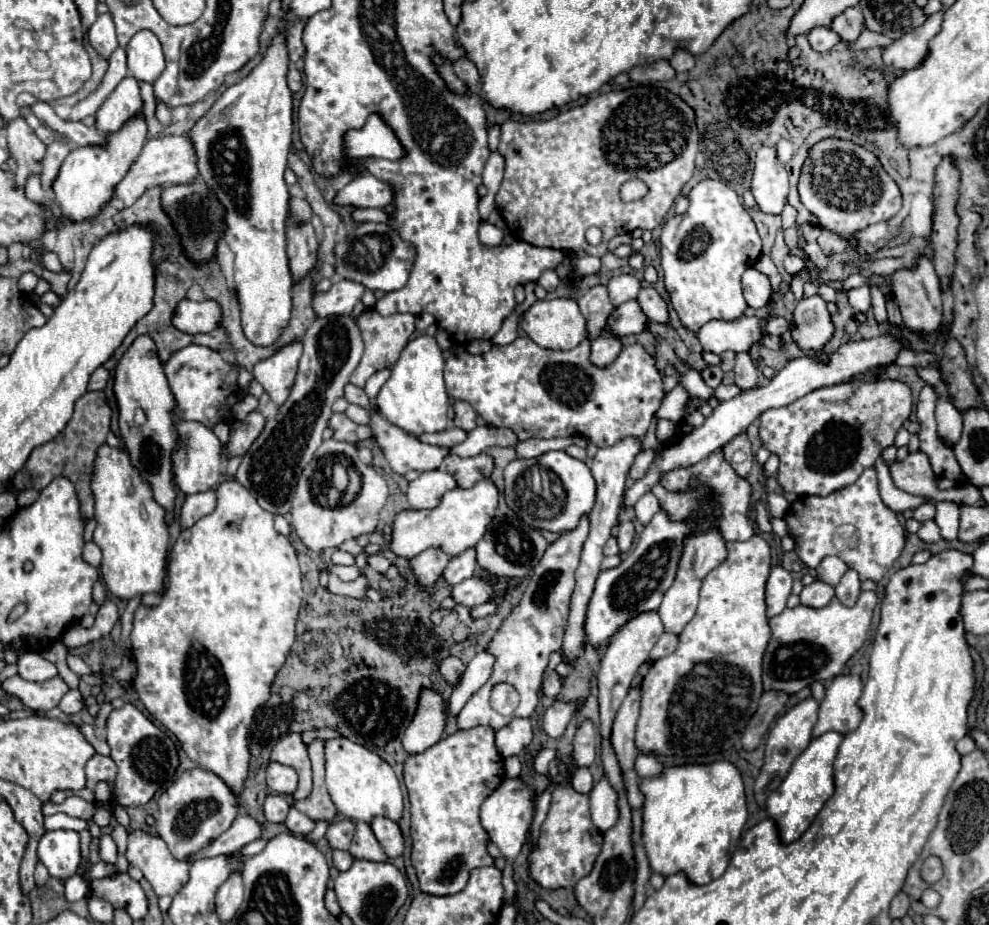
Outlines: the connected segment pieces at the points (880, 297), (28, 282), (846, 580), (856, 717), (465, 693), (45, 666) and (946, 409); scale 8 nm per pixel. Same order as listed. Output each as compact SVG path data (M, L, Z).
M877 287L871 289L871 299L873 299L873 313L877 321L887 321L887 311L885 311L885 295Z
M27 271L27 273L23 273L23 275L19 277L19 289L21 289L23 293L31 293L31 291L35 289L35 285L37 285L37 275L35 275L35 273Z
M849 569L849 571L841 577L839 585L835 587L835 595L837 595L837 599L839 599L845 607L853 607L855 601L857 601L857 597L859 597L859 591L861 591L859 587L861 587L861 581L859 581L857 571L855 571L855 569Z
M837 675L829 683L825 699L819 703L819 719L813 737L827 731L853 731L863 719L863 709L859 707L861 691L863 681L859 675Z
M477 653L465 667L459 683L453 689L453 695L449 699L447 705L447 713L459 713L463 709L463 705L469 701L469 697L481 687L485 685L485 681L489 679L493 669L493 655L489 653Z
M23 653L17 661L17 667L19 667L19 675L27 681L47 681L47 679L53 679L57 677L57 667L43 659L39 653Z
M939 397L935 417L937 417L937 427L939 427L939 437L947 445L955 445L961 437L961 427L963 427L959 409L951 401Z

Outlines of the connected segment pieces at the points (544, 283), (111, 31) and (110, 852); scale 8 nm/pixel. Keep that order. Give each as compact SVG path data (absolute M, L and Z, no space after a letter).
M545 269L537 281L537 285L541 285L545 291L553 291L557 285L561 283L561 279L557 277L557 273L553 269Z
M103 13L97 17L97 21L89 27L87 31L89 43L105 57L109 57L117 49L117 39L115 39L115 25L111 13Z
M101 835L101 859L107 863L115 863L117 859L117 847L111 835Z

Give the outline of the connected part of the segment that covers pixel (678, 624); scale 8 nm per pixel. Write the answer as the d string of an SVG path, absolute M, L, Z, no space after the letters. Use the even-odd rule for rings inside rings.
M707 529L701 533L695 533L693 537L689 537L689 541L685 541L685 553L679 561L679 571L677 577L673 581L673 585L669 587L669 591L663 597L663 603L659 607L659 615L661 621L665 625L667 633L681 633L683 627L691 621L691 617L695 615L697 609L697 601L699 601L699 591L701 591L701 583L705 579L705 575L715 569L721 561L725 561L727 551L725 551L725 539L717 533L717 529Z

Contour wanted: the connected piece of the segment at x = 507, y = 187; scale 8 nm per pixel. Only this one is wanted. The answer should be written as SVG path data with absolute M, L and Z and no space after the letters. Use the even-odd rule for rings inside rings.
M651 85L607 91L587 99L585 105L559 111L553 119L509 119L501 125L499 153L505 157L505 177L495 205L511 233L521 241L537 247L571 249L575 255L589 253L603 257L613 235L631 233L633 229L655 229L661 223L695 171L697 149L699 131L695 125L695 111L679 95ZM635 177L647 183L649 193L639 201L625 203L619 197L619 187ZM589 227L599 227L603 231L603 241L595 247L585 241L585 231Z

